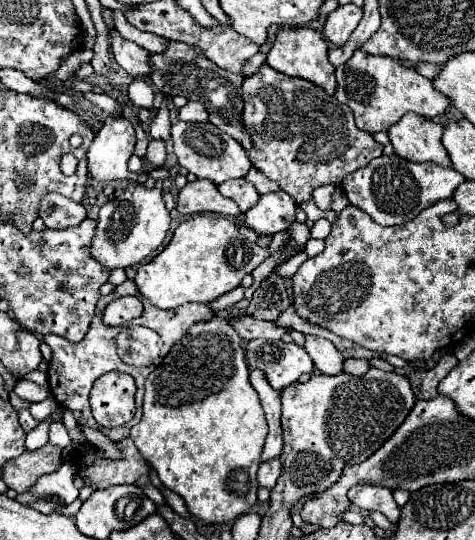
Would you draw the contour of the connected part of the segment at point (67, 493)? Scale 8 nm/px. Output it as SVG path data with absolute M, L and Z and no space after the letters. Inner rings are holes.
M65 461L61 469L57 469L51 475L43 475L31 493L19 495L21 503L31 503L47 495L59 495L65 503L73 503L79 497L79 489L73 485L73 479L77 475L77 467Z

